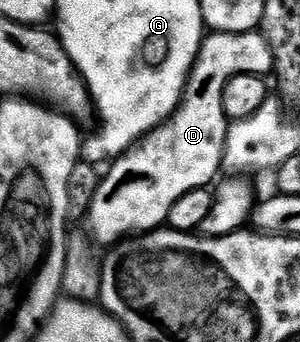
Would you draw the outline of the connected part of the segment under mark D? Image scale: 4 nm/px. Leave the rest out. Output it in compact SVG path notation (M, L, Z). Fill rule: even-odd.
M211 32L205 38L192 68L180 110L109 166L110 171L99 185L90 205L90 227L95 239L102 245L114 245L130 235L136 234L138 237L151 234L167 224L170 211L186 193L208 187L210 181L221 172L225 141L228 139L230 120L224 109L226 85L234 76L267 76L274 70L275 54L263 32Z

